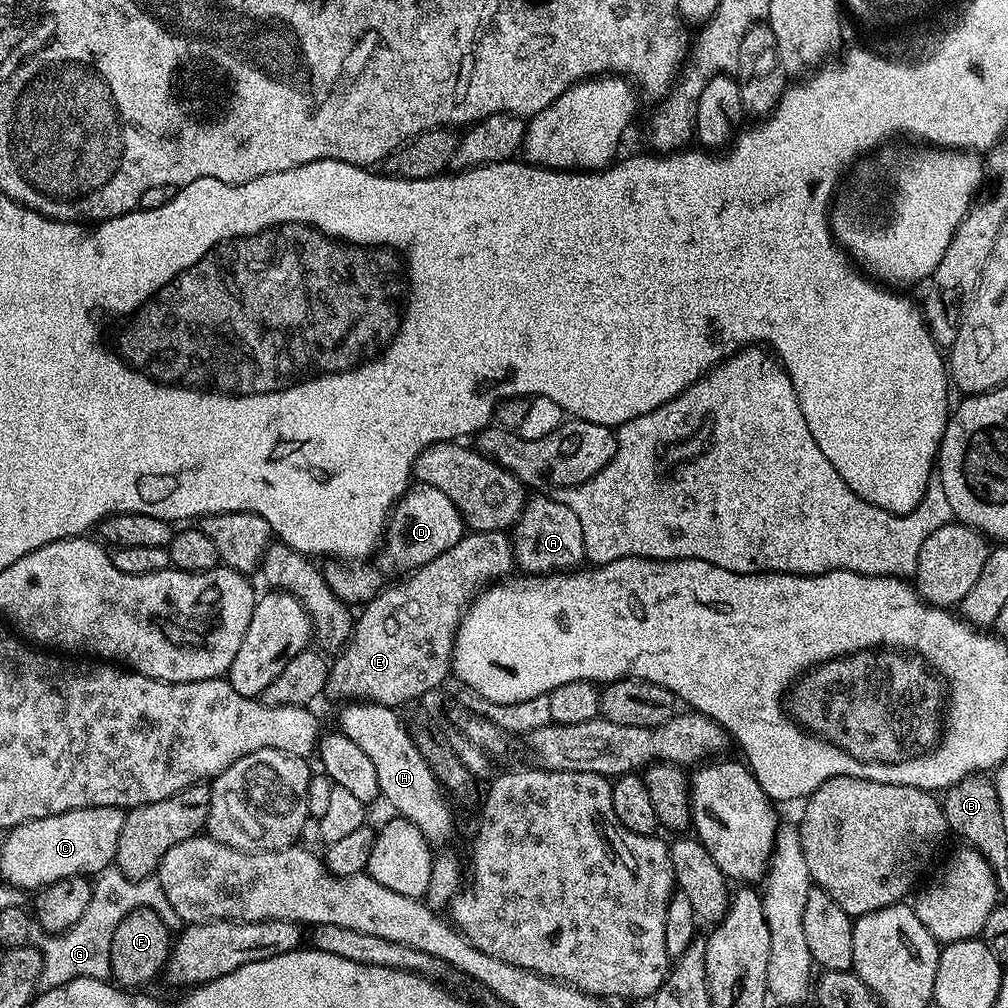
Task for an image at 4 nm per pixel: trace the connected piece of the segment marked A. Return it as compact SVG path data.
M536 494L527 501L524 512L511 529L512 552L516 556L515 567L529 576L564 574L576 570L585 563L582 526L574 510L561 500L548 494Z

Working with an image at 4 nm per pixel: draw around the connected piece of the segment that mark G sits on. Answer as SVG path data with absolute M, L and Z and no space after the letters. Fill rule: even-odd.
M109 866L96 873L92 880L90 903L82 913L82 918L74 922L64 932L41 935L38 951L40 953L41 989L57 988L74 978L94 978L108 980L110 970L110 938L114 938L114 930L118 930L118 922L130 914L135 908L149 908L162 918L169 930L181 927L178 914L174 914L174 906L170 906L170 898L162 890L159 879L131 880L126 878L115 866Z

